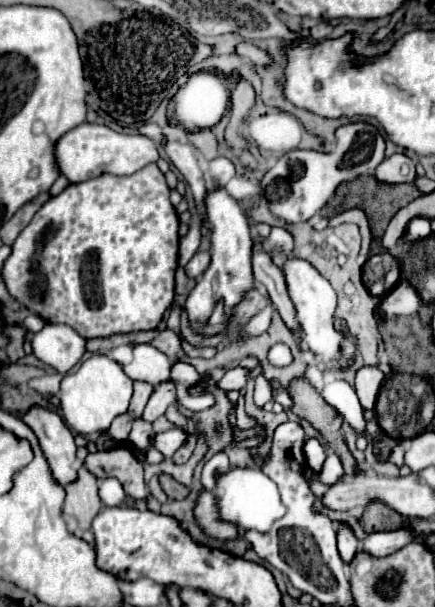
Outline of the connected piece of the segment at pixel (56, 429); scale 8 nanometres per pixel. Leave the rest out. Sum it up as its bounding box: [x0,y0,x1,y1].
[22,405,76,485]

